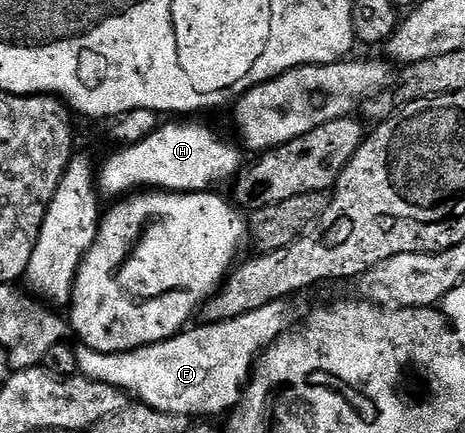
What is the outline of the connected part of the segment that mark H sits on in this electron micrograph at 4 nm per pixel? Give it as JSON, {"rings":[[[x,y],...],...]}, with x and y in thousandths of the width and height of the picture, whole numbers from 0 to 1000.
{"rings":[[[363,277],[295,330],[262,335],[213,383],[213,439],[219,450],[269,453],[318,434],[329,443],[411,448],[441,443],[456,420],[499,413],[523,381],[520,349],[469,323],[424,277]]]}

